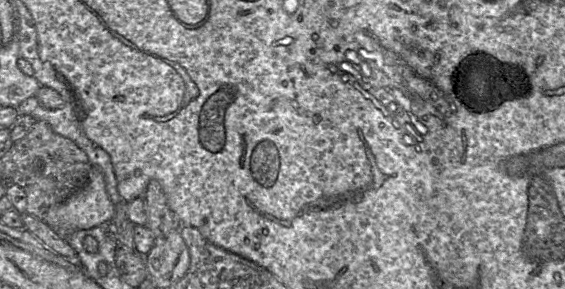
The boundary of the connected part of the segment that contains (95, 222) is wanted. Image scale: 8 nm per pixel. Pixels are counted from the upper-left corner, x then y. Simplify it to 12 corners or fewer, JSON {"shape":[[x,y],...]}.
{"shape":[[101,170],[43,221],[55,231],[109,223],[115,215]]}

